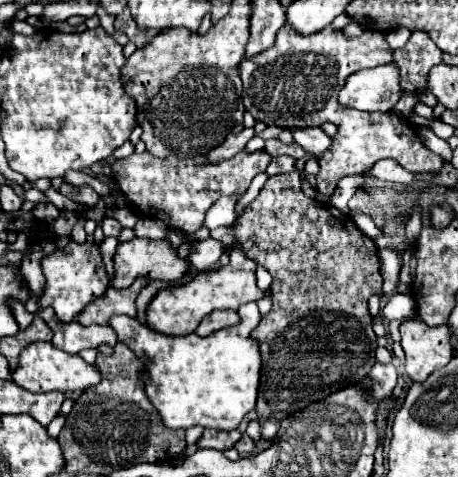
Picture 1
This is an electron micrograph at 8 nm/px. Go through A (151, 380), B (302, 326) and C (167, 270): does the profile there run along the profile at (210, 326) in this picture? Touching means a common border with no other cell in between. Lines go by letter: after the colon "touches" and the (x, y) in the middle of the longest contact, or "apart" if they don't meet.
A: touches (220, 328)
B: apart
C: apart

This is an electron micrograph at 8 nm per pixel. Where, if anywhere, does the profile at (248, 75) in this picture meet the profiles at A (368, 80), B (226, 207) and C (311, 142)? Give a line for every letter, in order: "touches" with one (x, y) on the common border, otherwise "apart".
A: touches (345, 83)
B: apart
C: touches (304, 126)

